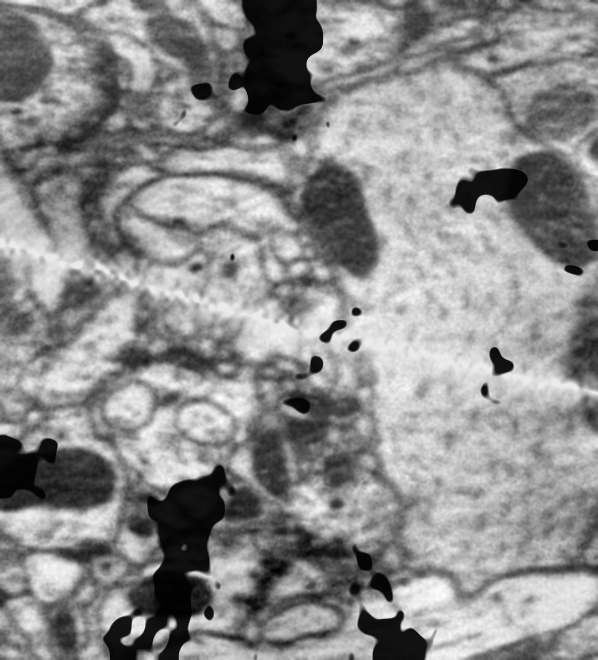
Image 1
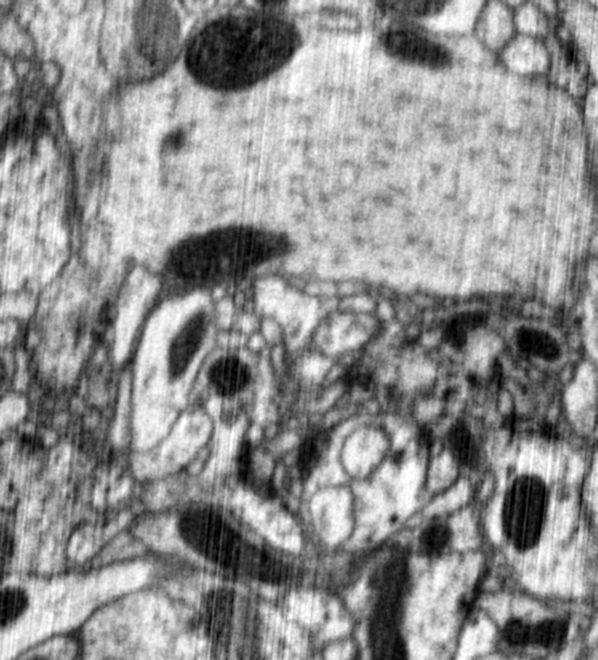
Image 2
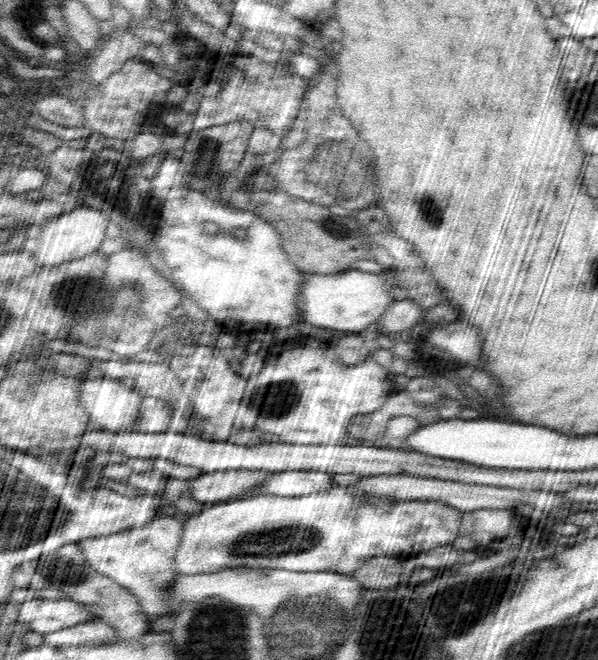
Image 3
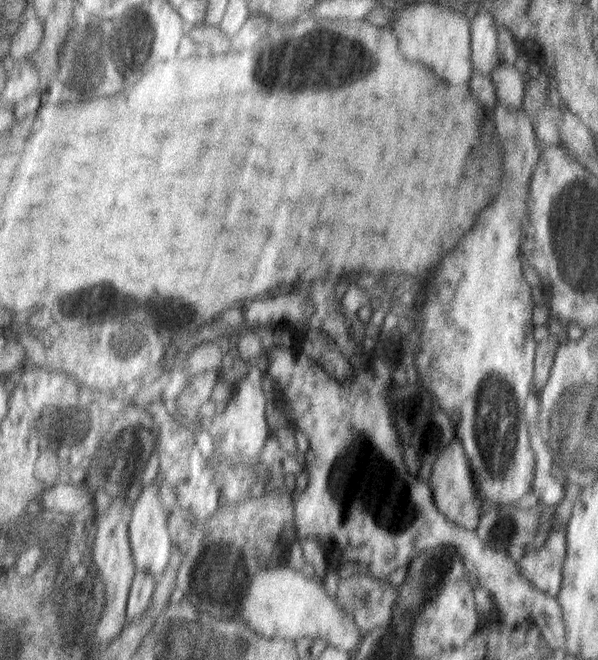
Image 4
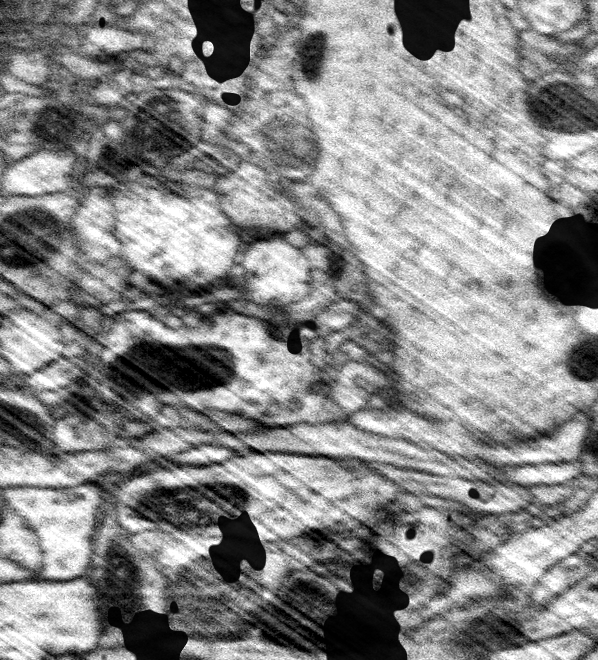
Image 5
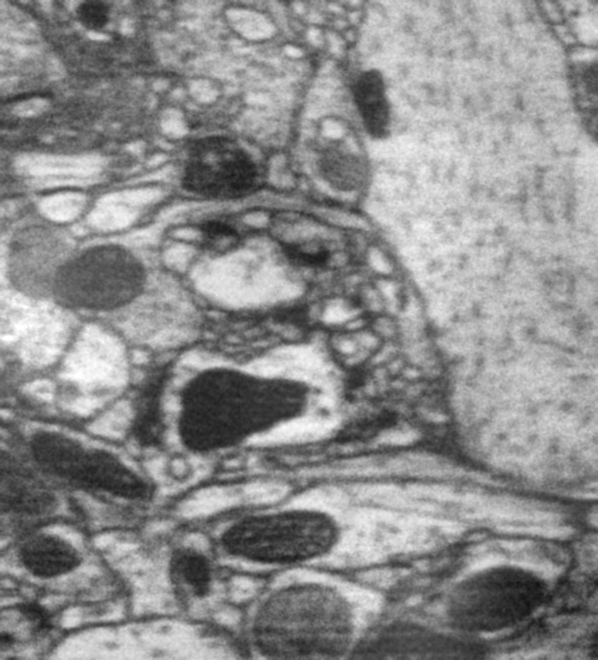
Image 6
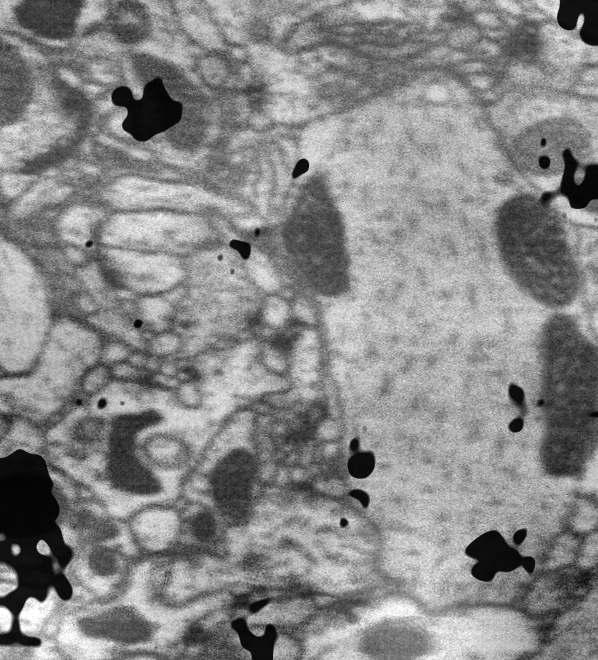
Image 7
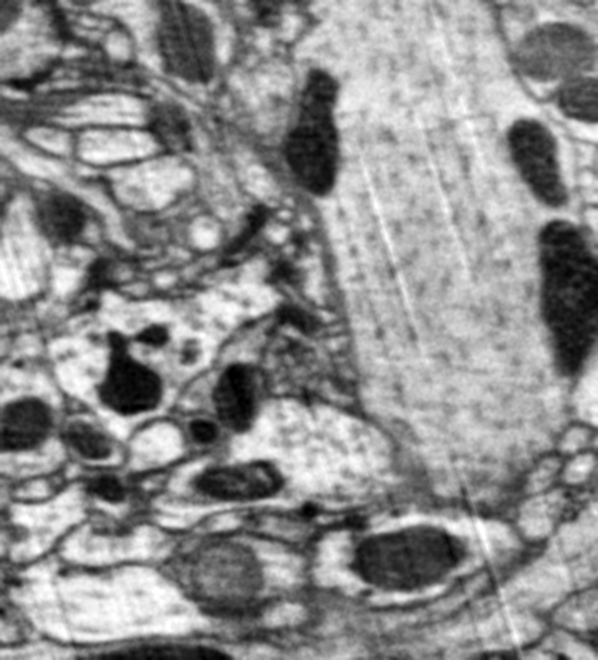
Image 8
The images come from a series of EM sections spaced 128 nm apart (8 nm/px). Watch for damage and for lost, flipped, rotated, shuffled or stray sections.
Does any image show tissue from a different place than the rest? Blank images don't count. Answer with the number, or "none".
none

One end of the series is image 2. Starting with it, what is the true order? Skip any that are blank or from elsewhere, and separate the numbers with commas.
2, 1, 7, 8, 4, 6, 5, 3

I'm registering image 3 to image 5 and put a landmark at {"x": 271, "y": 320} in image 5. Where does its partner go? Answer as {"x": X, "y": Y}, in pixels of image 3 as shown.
{"x": 335, "y": 348}

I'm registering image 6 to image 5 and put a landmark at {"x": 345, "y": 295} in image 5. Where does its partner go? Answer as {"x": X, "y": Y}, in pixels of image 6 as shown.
{"x": 414, "y": 322}

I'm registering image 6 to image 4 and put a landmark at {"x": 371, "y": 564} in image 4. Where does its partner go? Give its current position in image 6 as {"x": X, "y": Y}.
{"x": 143, "y": 427}

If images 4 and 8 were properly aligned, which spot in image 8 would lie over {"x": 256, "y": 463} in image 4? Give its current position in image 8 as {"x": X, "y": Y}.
{"x": 165, "y": 247}

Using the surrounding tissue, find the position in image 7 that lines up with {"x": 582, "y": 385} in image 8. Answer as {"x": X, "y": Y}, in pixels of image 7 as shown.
{"x": 580, "y": 471}

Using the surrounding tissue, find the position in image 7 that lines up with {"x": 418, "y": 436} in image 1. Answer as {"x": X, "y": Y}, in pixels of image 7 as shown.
{"x": 380, "y": 471}

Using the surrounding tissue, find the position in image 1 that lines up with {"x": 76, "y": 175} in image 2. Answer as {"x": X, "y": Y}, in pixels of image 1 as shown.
{"x": 394, "y": 76}

